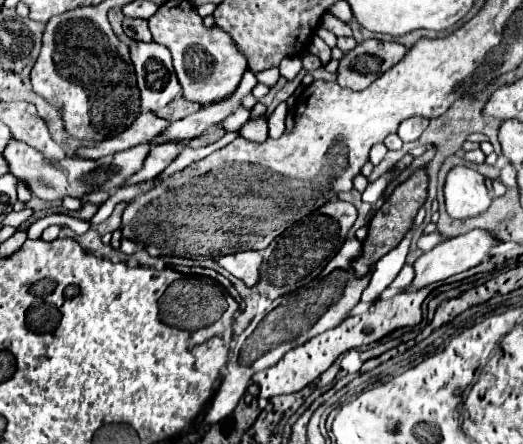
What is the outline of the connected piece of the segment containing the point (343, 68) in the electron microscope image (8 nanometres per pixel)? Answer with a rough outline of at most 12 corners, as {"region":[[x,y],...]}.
{"region":[[366,40],[346,52],[338,84],[368,88],[398,64],[406,48]]}

